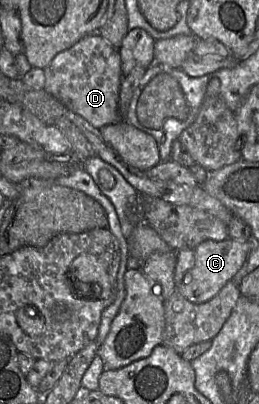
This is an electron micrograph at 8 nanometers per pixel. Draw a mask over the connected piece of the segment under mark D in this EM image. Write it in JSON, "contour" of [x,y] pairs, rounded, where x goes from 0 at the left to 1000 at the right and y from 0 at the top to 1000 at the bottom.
{"contour":[[[378,82],[336,87],[216,134],[170,168],[170,181],[170,223],[363,314],[386,319],[475,297],[459,265],[463,215],[479,191],[463,131]]]}

